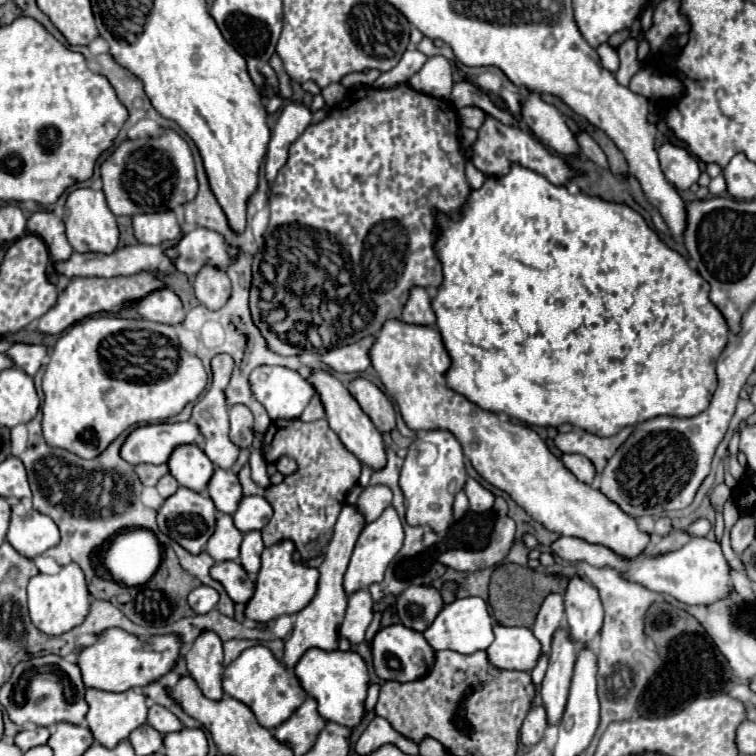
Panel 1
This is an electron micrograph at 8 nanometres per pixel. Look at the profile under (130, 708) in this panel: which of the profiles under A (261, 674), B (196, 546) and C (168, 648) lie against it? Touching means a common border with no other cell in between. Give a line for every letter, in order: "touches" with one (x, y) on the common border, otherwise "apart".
A: apart
B: apart
C: touches (113, 691)

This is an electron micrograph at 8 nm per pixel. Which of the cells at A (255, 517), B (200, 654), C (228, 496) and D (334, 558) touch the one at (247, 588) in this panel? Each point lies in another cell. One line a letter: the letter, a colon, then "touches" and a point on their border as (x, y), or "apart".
A: apart
B: apart
C: apart
D: apart

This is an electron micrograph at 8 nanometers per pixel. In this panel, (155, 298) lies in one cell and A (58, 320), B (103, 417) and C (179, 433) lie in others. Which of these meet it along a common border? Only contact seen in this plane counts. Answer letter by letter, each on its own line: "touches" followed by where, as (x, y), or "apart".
A: touches (145, 295)
B: touches (155, 321)
C: apart

